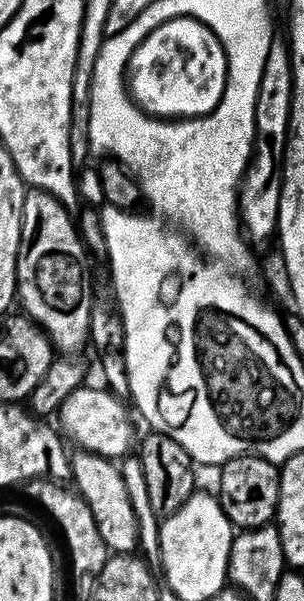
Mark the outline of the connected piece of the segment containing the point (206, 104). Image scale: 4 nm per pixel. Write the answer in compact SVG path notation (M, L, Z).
M184 16L165 20L163 26L159 26L153 30L151 34L149 34L147 38L134 49L127 65L127 86L133 99L137 101L141 108L149 113L149 115L160 116L162 118L188 118L190 116L201 116L213 112L215 106L221 101L224 84L226 82L226 74L226 54L224 53L219 39L216 38L214 33L212 33L205 24L199 23L198 20L193 17Z

